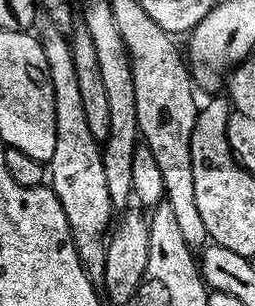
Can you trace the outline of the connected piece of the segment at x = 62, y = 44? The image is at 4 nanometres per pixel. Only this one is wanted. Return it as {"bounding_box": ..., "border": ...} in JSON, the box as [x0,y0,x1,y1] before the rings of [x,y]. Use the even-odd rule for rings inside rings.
{"bounding_box":[38,23,114,287],"border":[[[50,23],[45,24],[44,30],[39,30],[38,36],[42,51],[46,51],[46,63],[50,67],[50,79],[54,87],[56,138],[54,155],[50,162],[54,173],[51,189],[62,203],[62,211],[66,211],[78,259],[84,264],[84,270],[92,284],[100,287],[104,284],[108,236],[114,221],[110,190],[106,188],[106,167],[102,167],[102,145],[94,139],[90,126],[86,124],[86,110],[82,108],[78,71],[74,71],[69,40]]]}

